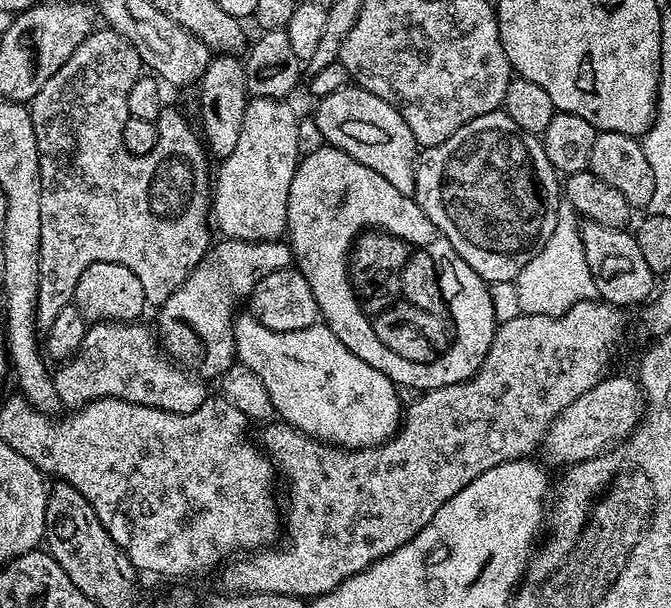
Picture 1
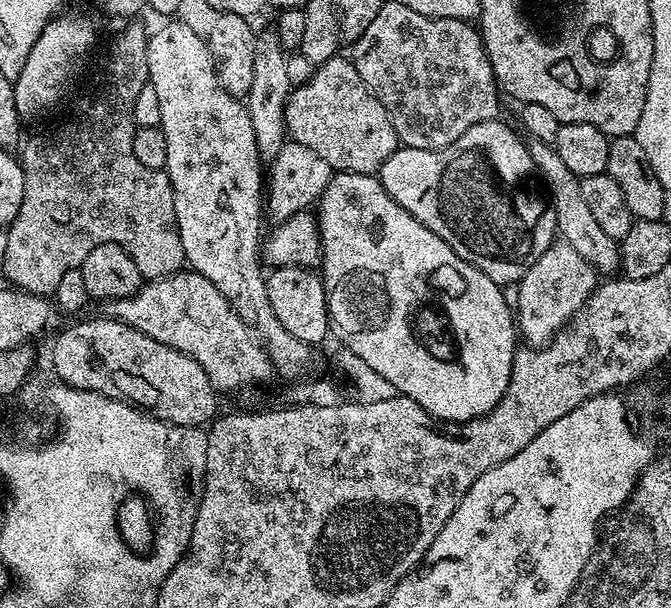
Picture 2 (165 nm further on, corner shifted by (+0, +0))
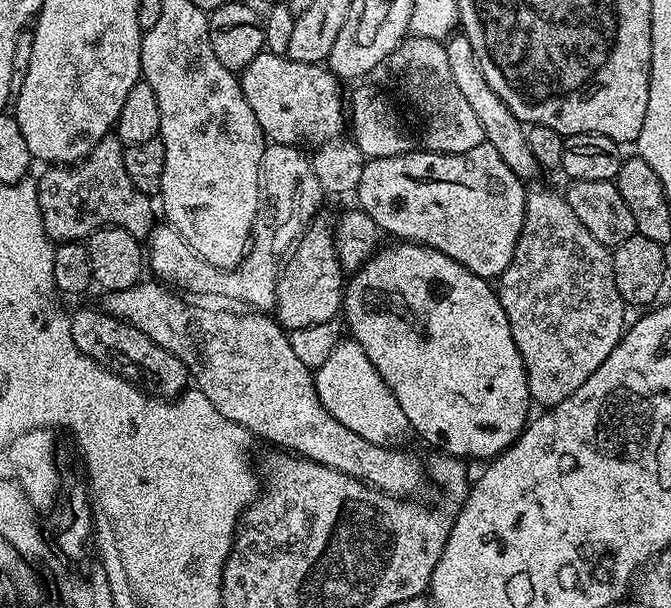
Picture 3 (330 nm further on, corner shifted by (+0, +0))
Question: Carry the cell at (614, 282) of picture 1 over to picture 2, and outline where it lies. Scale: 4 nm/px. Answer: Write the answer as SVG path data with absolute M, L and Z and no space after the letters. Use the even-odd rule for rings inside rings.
M529 139L527 145L530 158L536 163L539 179L546 185L546 192L550 197L550 207L552 213L556 215L556 230L559 239L563 243L574 246L574 250L578 250L578 254L582 254L582 258L586 258L586 262L590 262L590 266L594 266L597 273L619 273L621 271L619 243L614 238L610 238L610 234L606 234L600 229L598 222L594 222L588 203L582 199L580 177L575 176L562 163L562 158L558 158L553 145L543 144L533 139Z

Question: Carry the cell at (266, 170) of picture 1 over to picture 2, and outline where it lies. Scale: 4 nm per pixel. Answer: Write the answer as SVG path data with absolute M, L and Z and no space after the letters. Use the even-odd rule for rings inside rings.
M274 30L256 32L254 46L254 82L250 82L250 90L246 97L246 107L250 114L250 126L254 128L254 142L260 151L261 161L270 162L282 150L286 143L284 130L284 107L293 85L286 75L286 50L281 47L278 34Z

